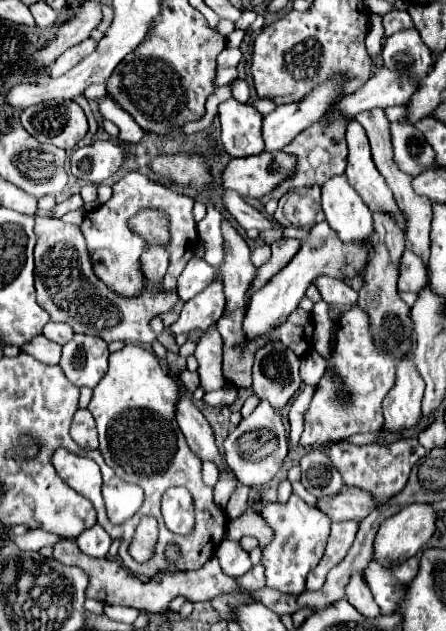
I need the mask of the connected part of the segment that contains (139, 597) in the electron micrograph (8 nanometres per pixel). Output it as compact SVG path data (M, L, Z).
M60 541L54 545L54 559L64 563L64 565L72 565L78 569L84 569L84 573L88 573L88 589L86 589L86 597L88 599L96 599L102 601L106 605L126 605L126 607L136 607L136 609L146 609L150 613L160 613L166 611L170 601L178 595L184 595L188 601L208 601L216 595L222 593L236 593L240 591L236 581L228 575L222 573L220 563L216 561L216 557L208 559L204 567L196 569L196 571L178 571L178 573L158 573L156 577L152 577L150 581L142 581L136 575L128 573L126 567L114 559L96 559L90 555L84 555L80 551L80 547L74 541Z

